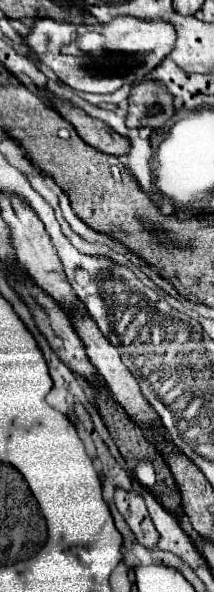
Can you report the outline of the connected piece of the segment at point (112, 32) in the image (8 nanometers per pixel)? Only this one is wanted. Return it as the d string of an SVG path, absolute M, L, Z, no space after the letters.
M115 16L107 24L69 24L69 22L57 22L51 18L35 18L31 30L23 36L25 46L35 54L37 62L49 66L67 86L81 90L81 92L97 92L97 94L109 94L119 90L123 84L137 84L145 80L145 76L155 70L163 58L169 56L169 52L175 46L175 26L169 20L157 18L157 20L141 20L135 16Z

